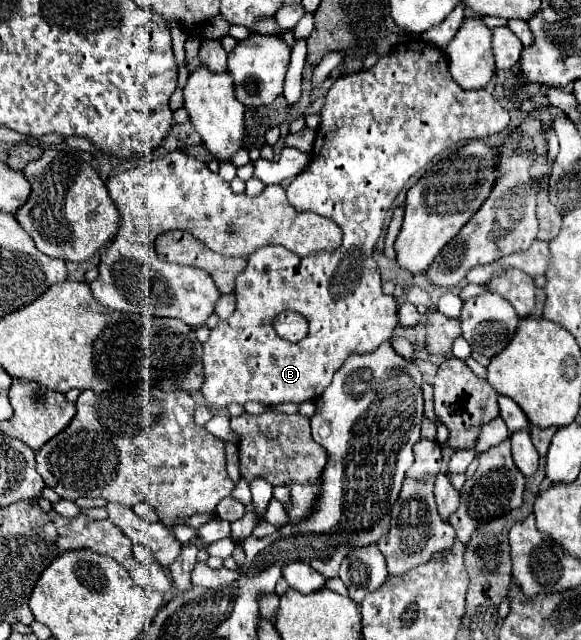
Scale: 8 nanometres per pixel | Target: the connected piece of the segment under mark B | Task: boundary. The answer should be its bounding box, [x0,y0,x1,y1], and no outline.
[201,40,509,410]

